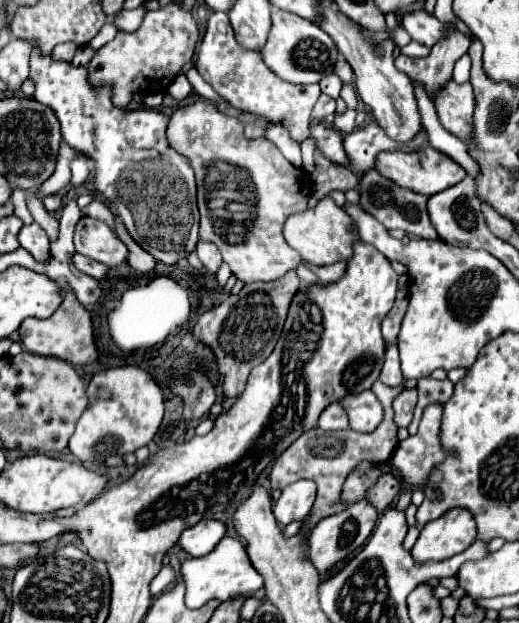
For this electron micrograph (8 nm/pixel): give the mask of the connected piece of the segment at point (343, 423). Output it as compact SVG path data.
M339 402L329 404L323 414L319 416L319 424L321 430L345 430L349 426L349 420L345 416L345 410L341 408Z

